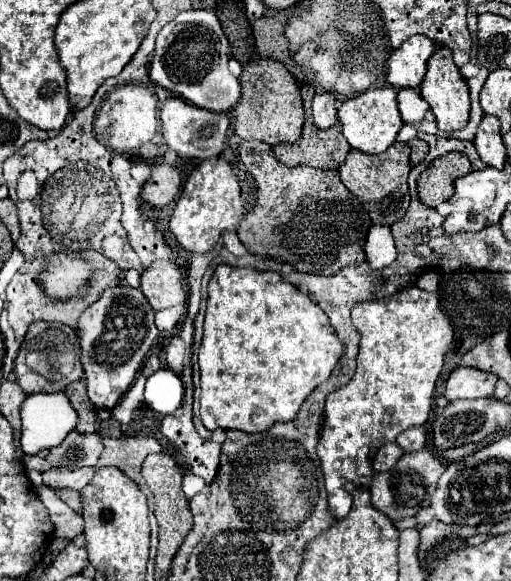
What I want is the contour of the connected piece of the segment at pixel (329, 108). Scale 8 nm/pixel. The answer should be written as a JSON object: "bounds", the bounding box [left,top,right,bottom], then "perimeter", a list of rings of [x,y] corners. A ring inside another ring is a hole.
{"bounds":[311,92,337,130],"perimeter":[[[329,92],[315,94],[311,104],[311,116],[317,128],[325,130],[337,122],[337,98]]]}

